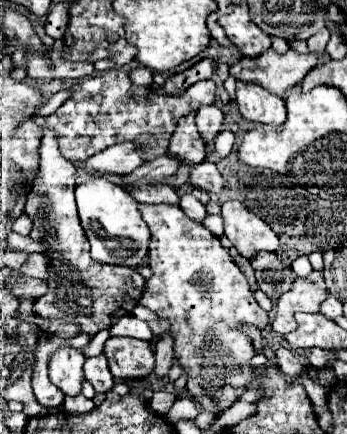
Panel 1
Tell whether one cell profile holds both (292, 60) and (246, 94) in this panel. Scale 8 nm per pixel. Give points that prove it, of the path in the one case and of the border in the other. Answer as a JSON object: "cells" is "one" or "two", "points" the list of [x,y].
{"cells":"two","points":[[238,79],[245,82],[256,82],[270,90],[273,94],[285,97]]}

